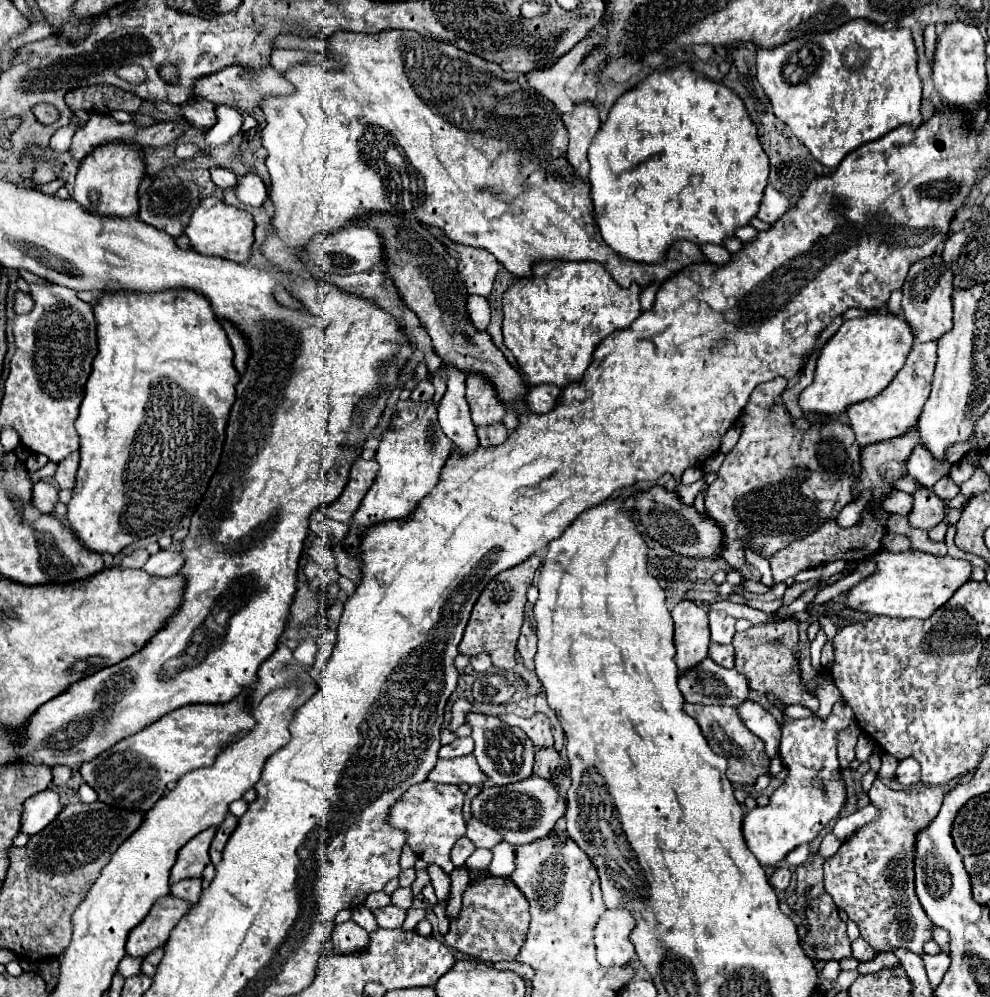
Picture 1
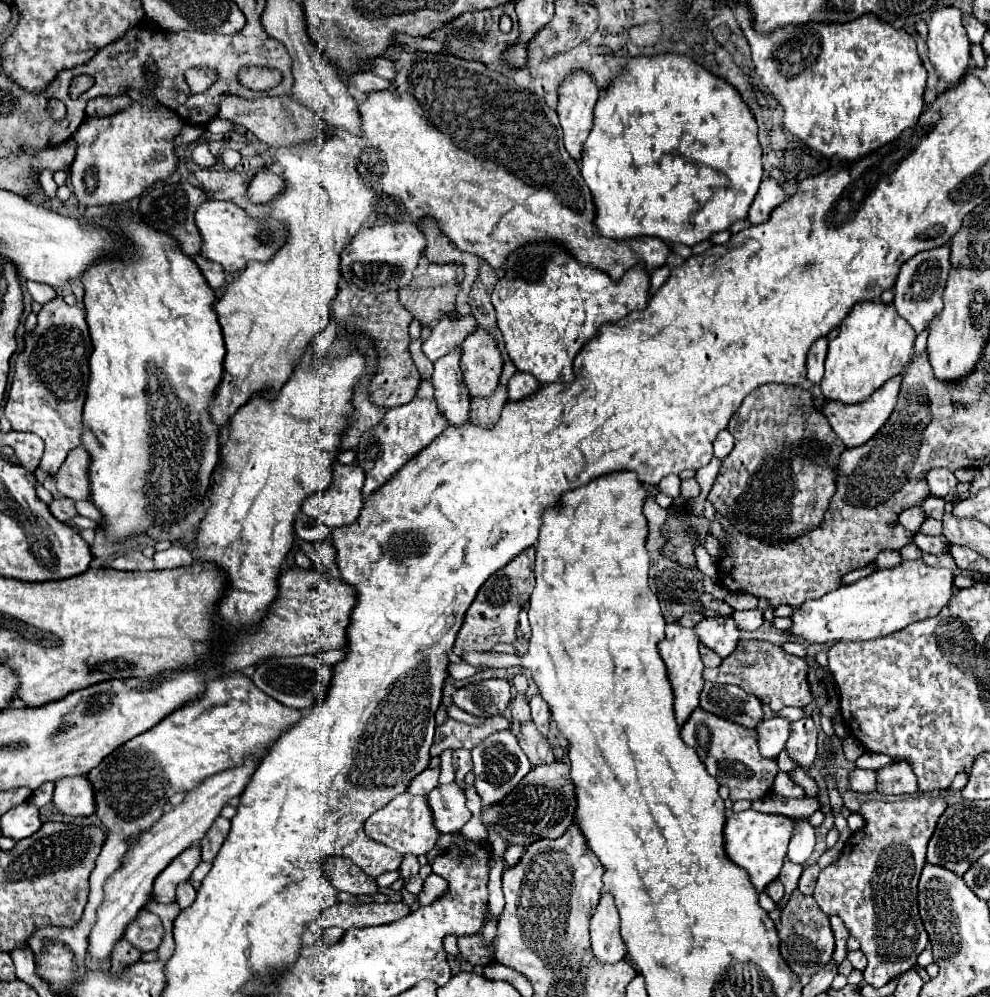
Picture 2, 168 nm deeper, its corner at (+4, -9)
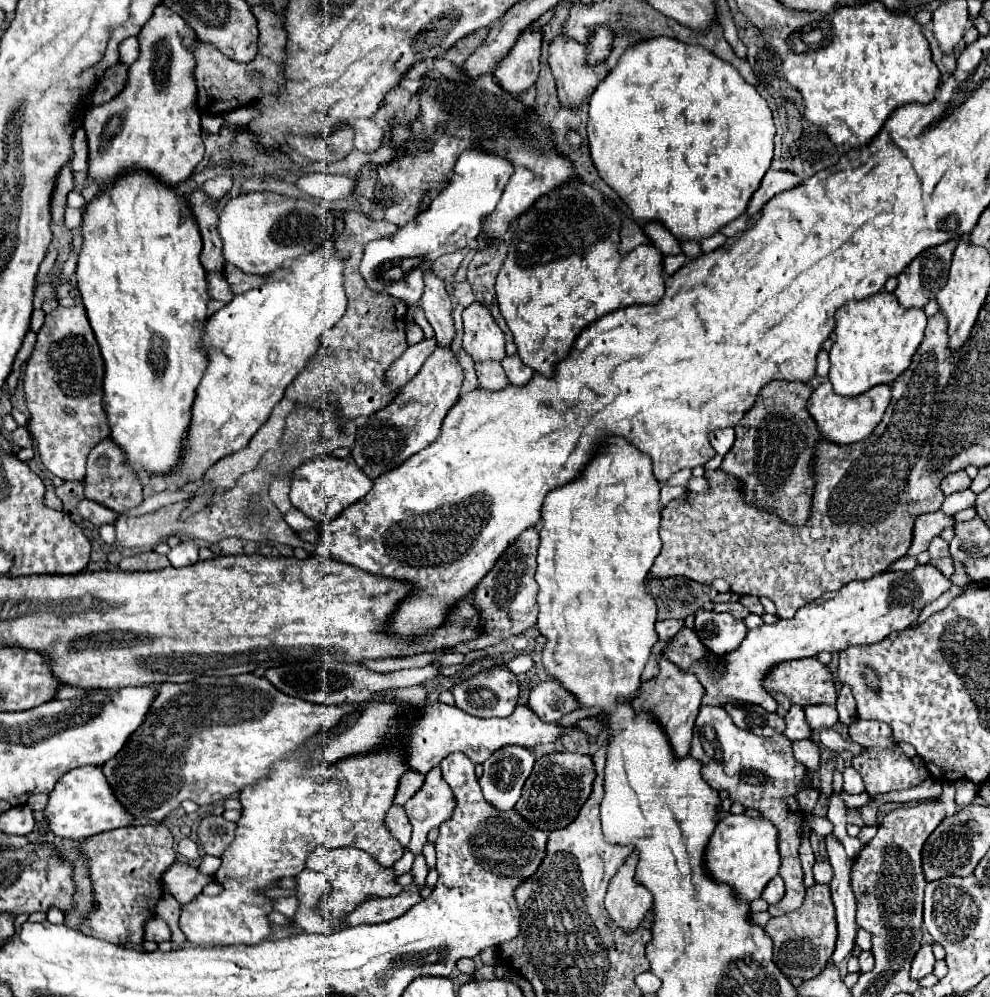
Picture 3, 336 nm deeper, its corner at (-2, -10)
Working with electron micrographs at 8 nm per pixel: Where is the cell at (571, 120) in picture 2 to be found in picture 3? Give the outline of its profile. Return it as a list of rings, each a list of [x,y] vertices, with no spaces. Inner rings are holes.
[[[558,32],[558,36],[552,38],[548,52],[548,64],[556,80],[558,98],[564,106],[578,106],[608,74],[606,64],[586,68],[586,48],[564,32]]]

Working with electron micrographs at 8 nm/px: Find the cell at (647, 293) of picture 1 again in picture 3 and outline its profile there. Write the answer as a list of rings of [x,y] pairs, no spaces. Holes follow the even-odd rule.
[[[676,254],[676,256],[666,256],[664,258],[664,268],[666,268],[666,274],[674,274],[682,264],[686,262],[686,256],[684,254]]]

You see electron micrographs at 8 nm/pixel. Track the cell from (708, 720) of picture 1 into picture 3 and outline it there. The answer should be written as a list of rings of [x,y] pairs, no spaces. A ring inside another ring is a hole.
[[[702,706],[694,726],[694,738],[690,746],[690,756],[702,764],[702,778],[714,790],[726,790],[732,802],[740,802],[744,808],[754,808],[762,818],[770,820],[778,828],[778,852],[780,852],[780,878],[786,884],[786,894],[778,904],[768,906],[770,916],[784,916],[804,902],[804,872],[798,858],[800,846],[800,824],[802,810],[798,810],[796,792],[810,786],[808,768],[794,760],[792,742],[776,734],[772,738],[756,736],[748,730],[740,730],[724,708]]]

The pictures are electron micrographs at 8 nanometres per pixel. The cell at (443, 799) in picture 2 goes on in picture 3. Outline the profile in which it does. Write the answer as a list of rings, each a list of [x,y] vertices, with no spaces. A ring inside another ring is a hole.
[[[438,768],[426,774],[422,788],[404,804],[404,810],[412,824],[412,840],[408,848],[418,854],[422,852],[428,832],[450,818],[450,812],[454,810],[454,796],[450,794],[450,786],[442,782],[442,772]]]

